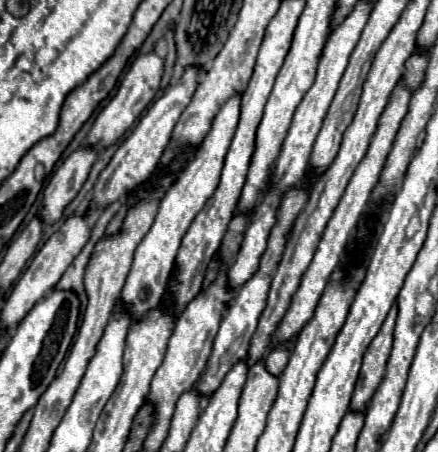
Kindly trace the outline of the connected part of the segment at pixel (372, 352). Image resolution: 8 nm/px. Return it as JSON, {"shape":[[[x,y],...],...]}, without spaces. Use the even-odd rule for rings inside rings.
{"shape":[[[391,306],[379,334],[371,340],[367,354],[363,354],[363,366],[351,398],[351,410],[363,410],[369,404],[371,396],[375,394],[379,382],[383,380],[383,370],[387,368],[387,358],[391,354],[395,318],[397,318],[397,306]]]}

